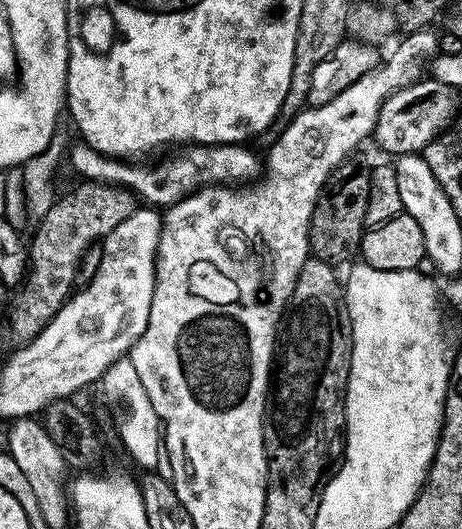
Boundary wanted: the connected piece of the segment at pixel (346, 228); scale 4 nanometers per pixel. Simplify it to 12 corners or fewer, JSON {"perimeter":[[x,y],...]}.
{"perimeter":[[340,165],[311,218],[311,248],[335,264],[367,224],[370,171]]}

